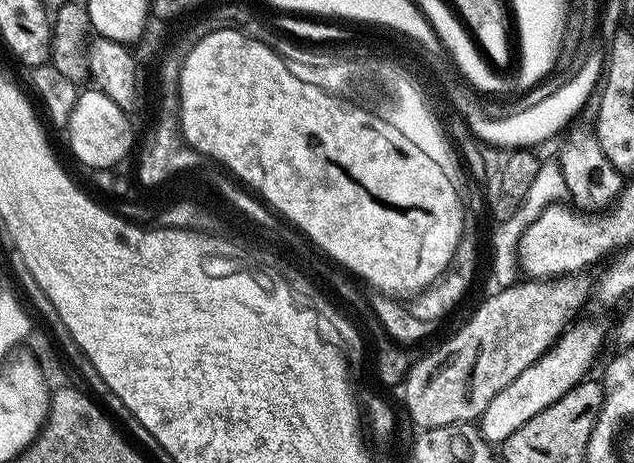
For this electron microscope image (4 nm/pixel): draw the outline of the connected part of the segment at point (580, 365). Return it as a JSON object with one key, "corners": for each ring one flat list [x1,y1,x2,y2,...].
{"corners":[[572,331,558,340,543,358,528,366,515,381,505,386,491,399,491,403,487,405,477,423,477,428,486,443,490,445,505,443,507,437,511,437,519,426,525,425,535,414,550,407,588,376,586,373,601,345,601,335,597,331]]}

